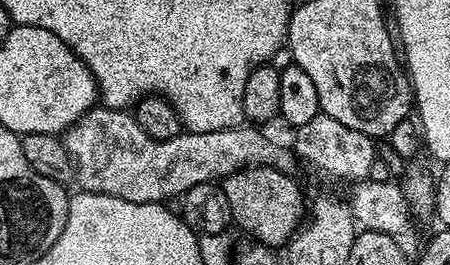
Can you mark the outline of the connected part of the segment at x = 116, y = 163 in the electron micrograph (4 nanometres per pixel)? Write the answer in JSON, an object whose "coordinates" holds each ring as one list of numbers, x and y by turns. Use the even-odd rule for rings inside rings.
{"coordinates":[[96,106,90,108,73,127,62,133,63,145,69,150,71,161,75,163,77,184,82,191,109,194,113,198,125,198,125,202,145,202,161,204,171,202,174,196,183,198,195,186,211,181,219,182,243,168,252,166,271,166,279,172,294,173,297,165,292,149,275,149,275,144,266,136,266,131,255,126,240,126,213,130,212,132,188,132,183,130,179,135,165,141,150,137,138,124,130,111,122,108]]}

